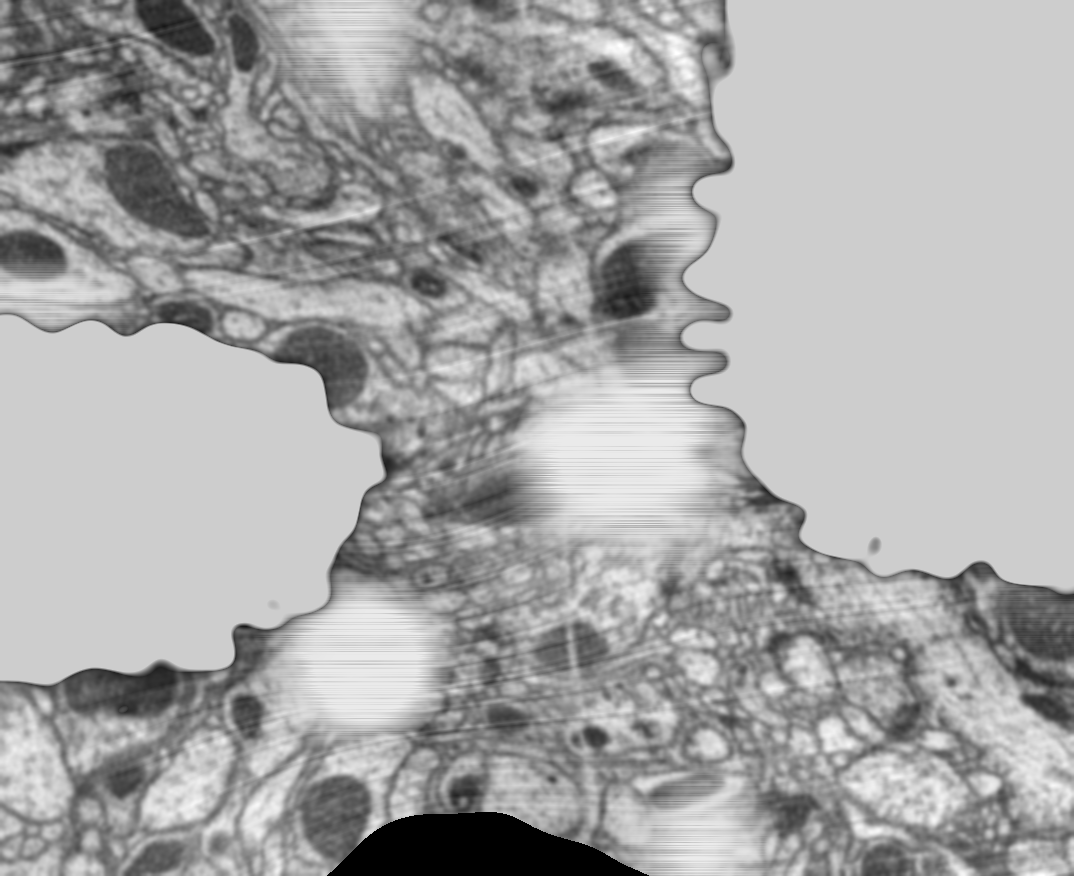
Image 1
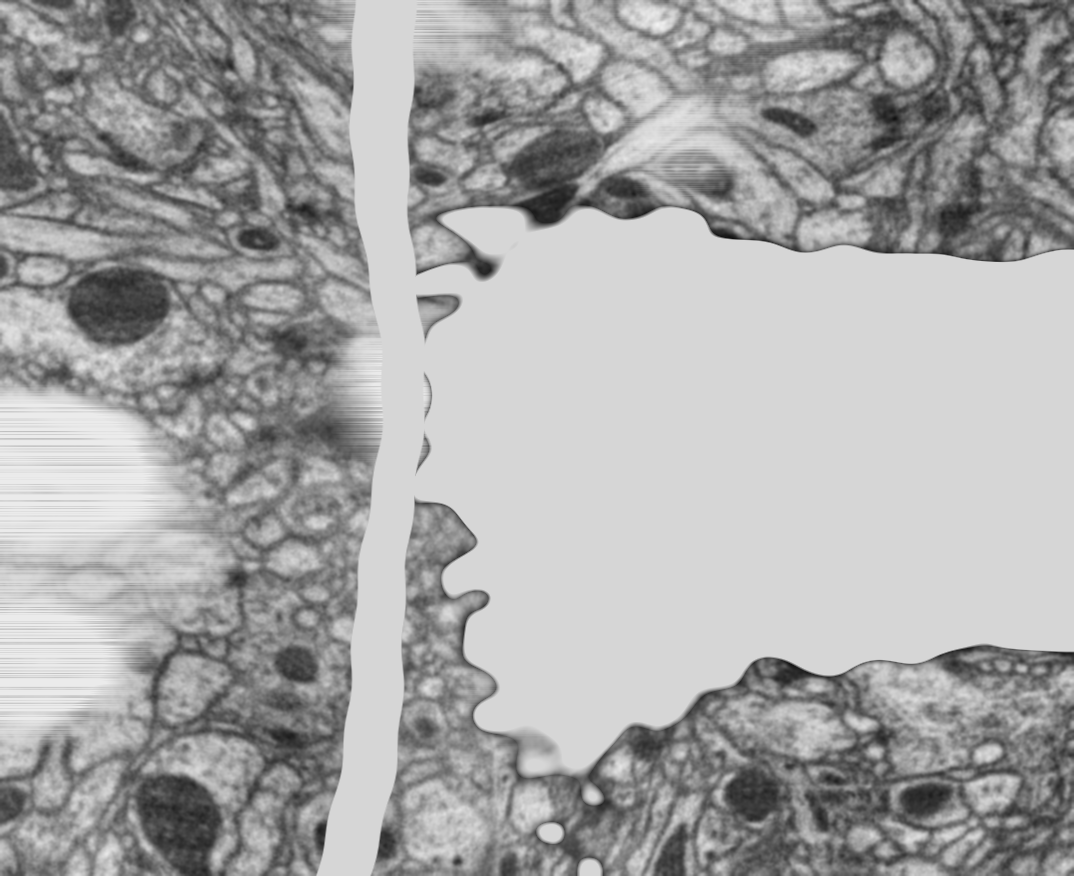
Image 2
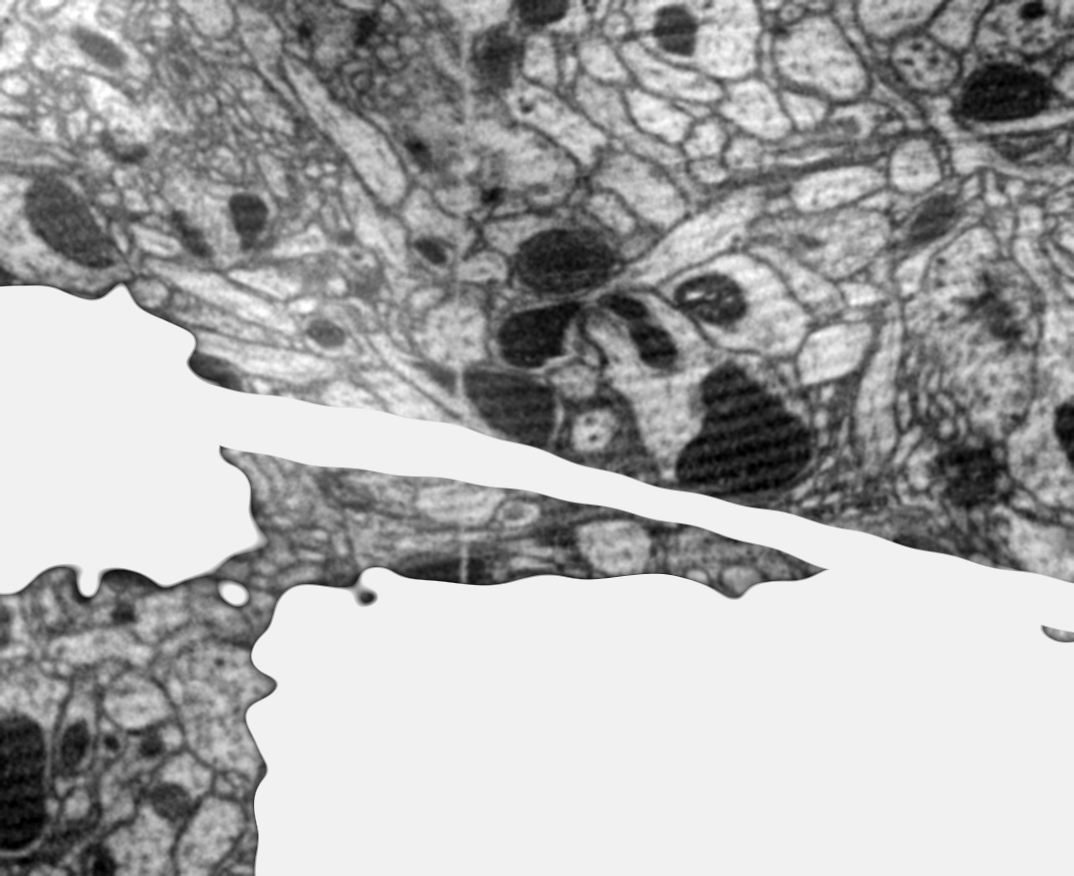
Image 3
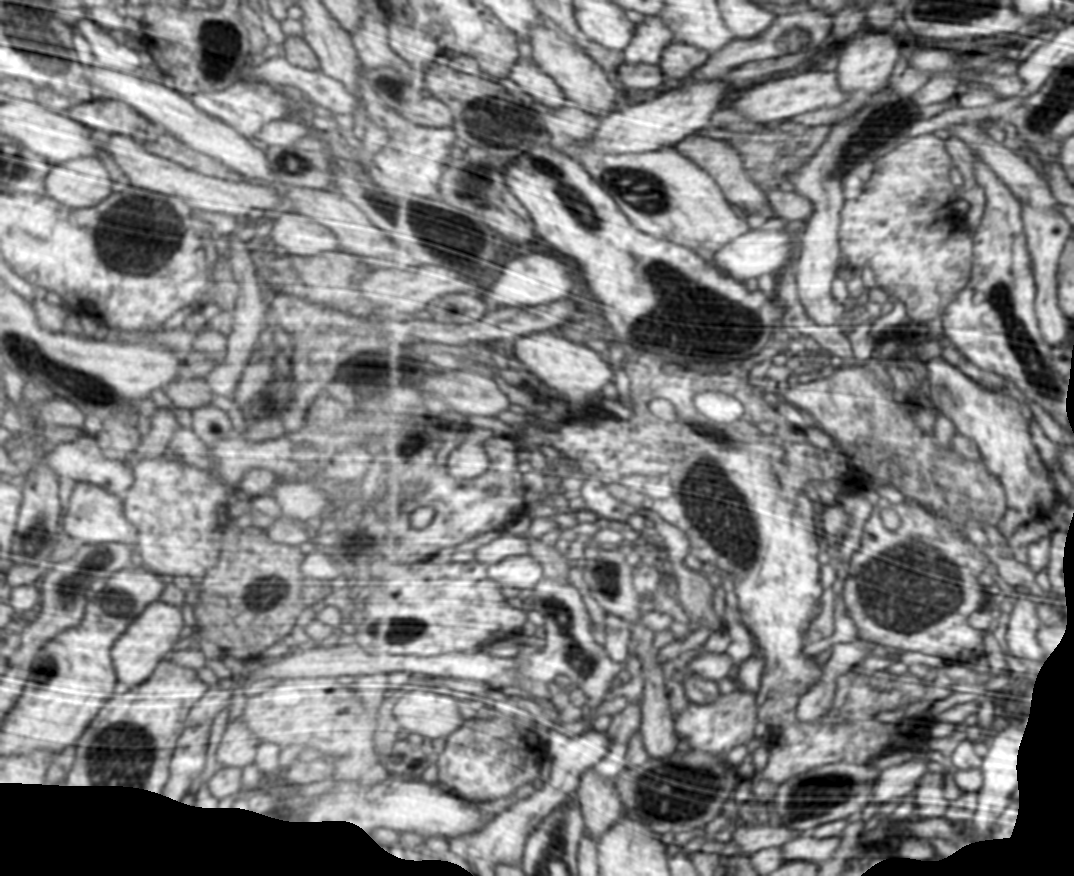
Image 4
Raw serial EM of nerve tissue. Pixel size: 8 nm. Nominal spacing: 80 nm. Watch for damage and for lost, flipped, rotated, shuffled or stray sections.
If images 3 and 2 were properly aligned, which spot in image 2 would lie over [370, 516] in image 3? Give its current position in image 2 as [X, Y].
[308, 371]

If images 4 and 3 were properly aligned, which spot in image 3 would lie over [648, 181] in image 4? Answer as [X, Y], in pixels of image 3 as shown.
[720, 285]

